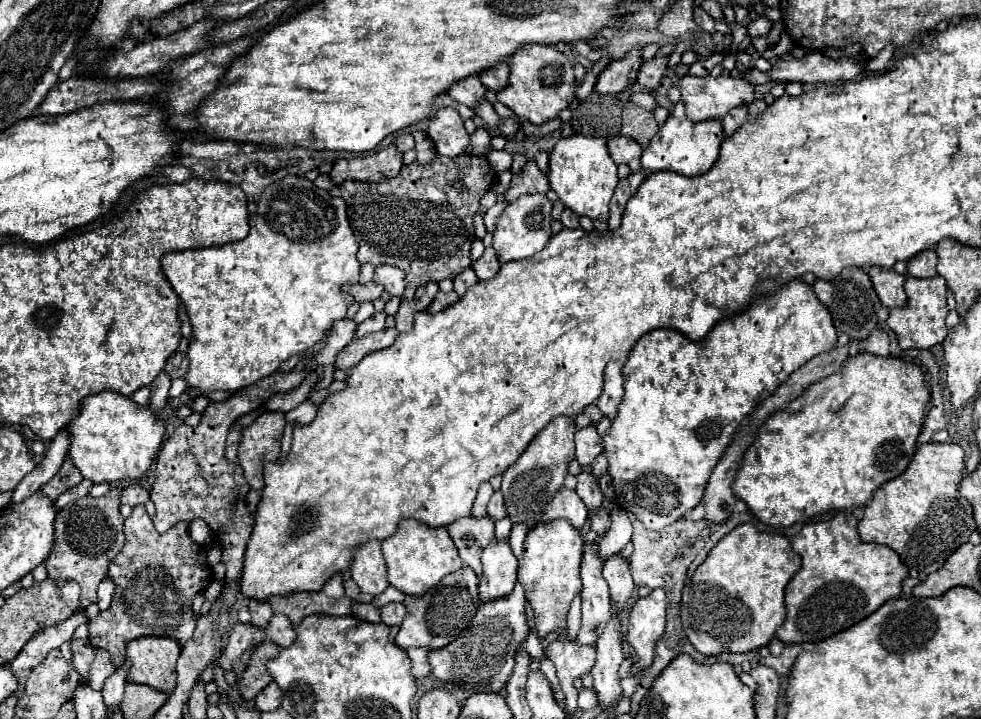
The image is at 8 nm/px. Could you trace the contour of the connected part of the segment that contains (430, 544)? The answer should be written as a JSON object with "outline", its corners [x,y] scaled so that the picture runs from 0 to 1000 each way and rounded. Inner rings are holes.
{"outline":[[[415,720],[407,726],[405,740],[390,751],[390,773],[394,779],[397,812],[415,829],[427,829],[437,823],[448,807],[472,787],[468,768],[456,740],[456,734],[437,734],[427,723]]]}

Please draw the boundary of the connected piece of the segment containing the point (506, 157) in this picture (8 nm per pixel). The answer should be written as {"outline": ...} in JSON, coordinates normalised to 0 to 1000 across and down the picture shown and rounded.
{"outline":[[[501,209],[498,214],[496,214],[496,223],[498,223],[498,228],[501,228],[501,234],[509,242],[509,239],[515,239],[515,236],[519,236],[521,234],[521,214],[517,214],[515,209]]]}

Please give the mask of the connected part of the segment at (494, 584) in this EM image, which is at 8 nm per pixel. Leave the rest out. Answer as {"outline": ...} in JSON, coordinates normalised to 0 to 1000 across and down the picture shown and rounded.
{"outline":[[[503,751],[490,771],[492,798],[488,804],[488,834],[498,837],[523,823],[527,807],[527,776],[517,754]]]}

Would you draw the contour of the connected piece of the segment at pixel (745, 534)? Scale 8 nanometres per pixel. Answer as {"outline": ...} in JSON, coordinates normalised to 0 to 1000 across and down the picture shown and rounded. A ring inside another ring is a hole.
{"outline":[[[755,729],[739,743],[696,818],[694,868],[702,893],[719,912],[764,907],[782,898],[800,862],[798,821],[814,793],[817,773],[800,745]]]}

